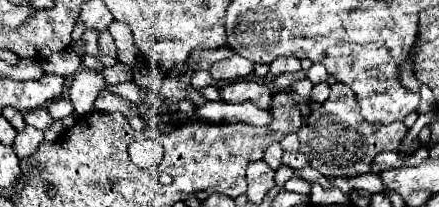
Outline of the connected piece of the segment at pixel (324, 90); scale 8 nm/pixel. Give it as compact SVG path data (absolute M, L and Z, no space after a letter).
M327 83L314 85L311 92L311 99L314 102L323 103L329 97L330 86Z

